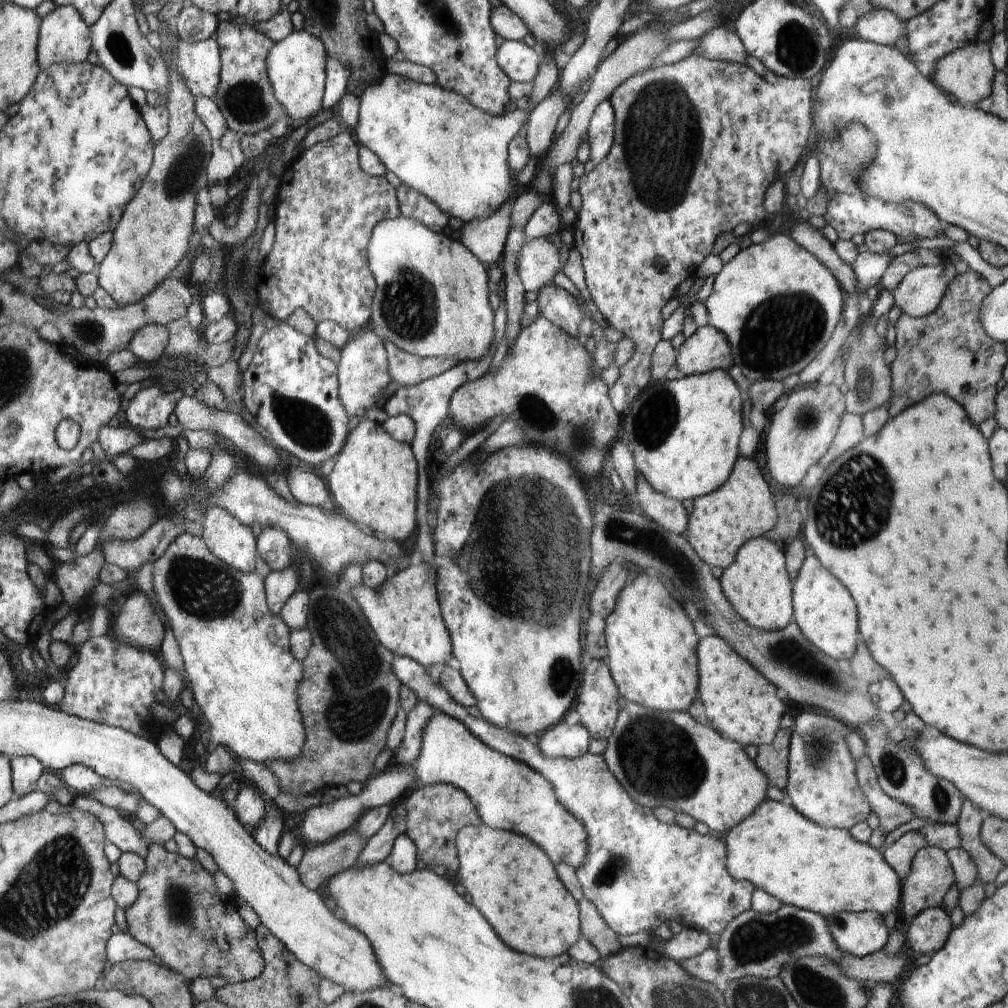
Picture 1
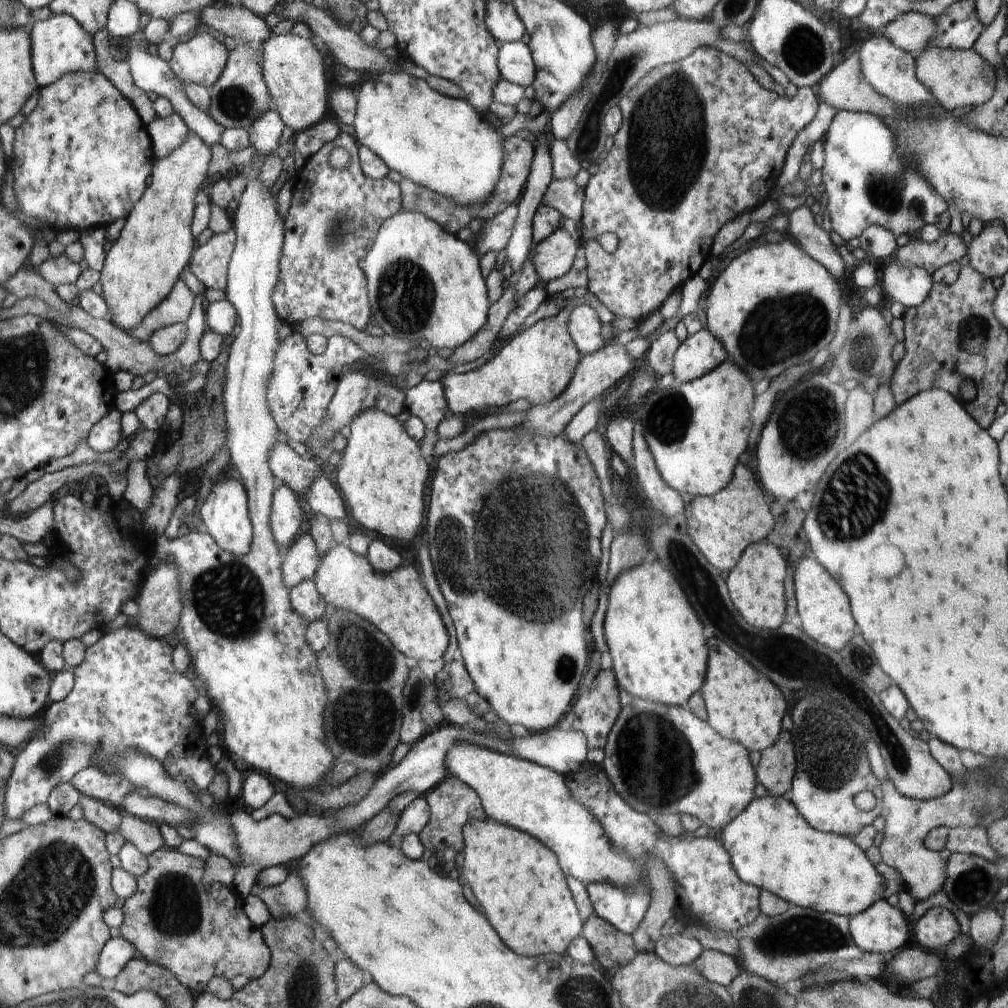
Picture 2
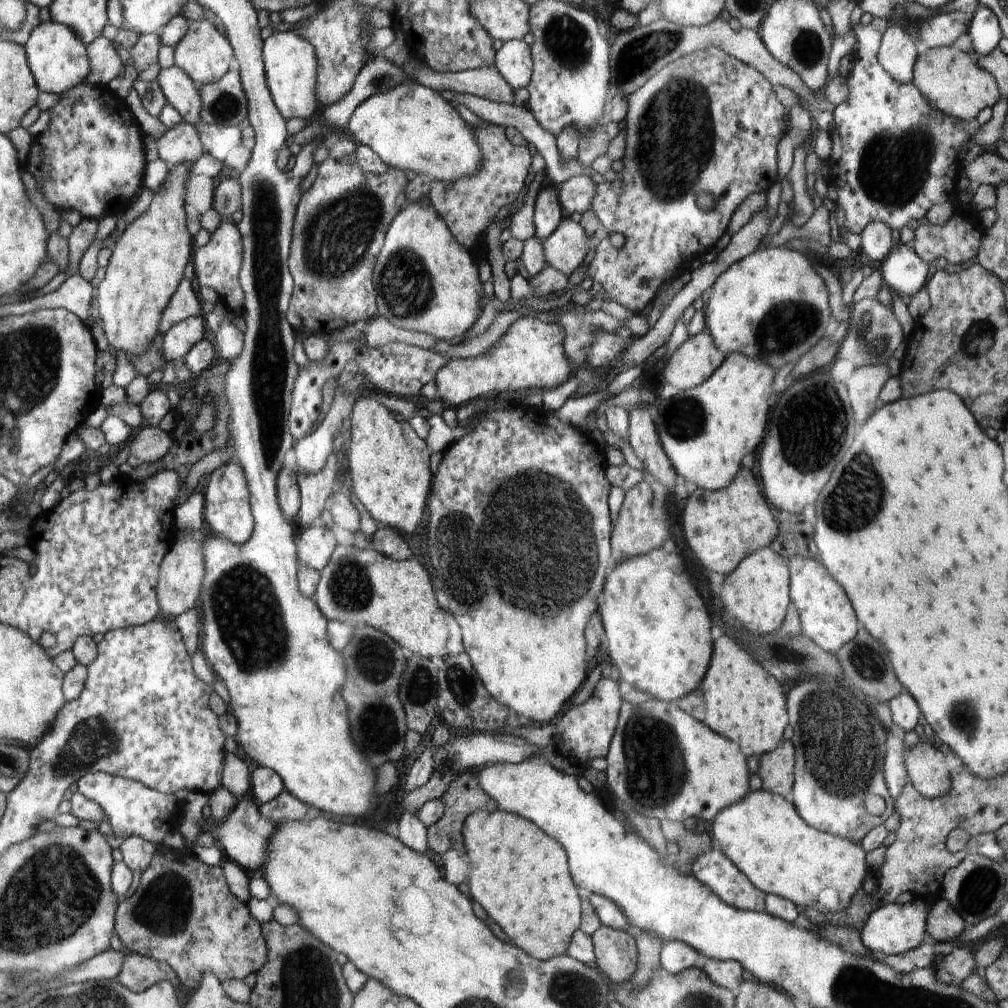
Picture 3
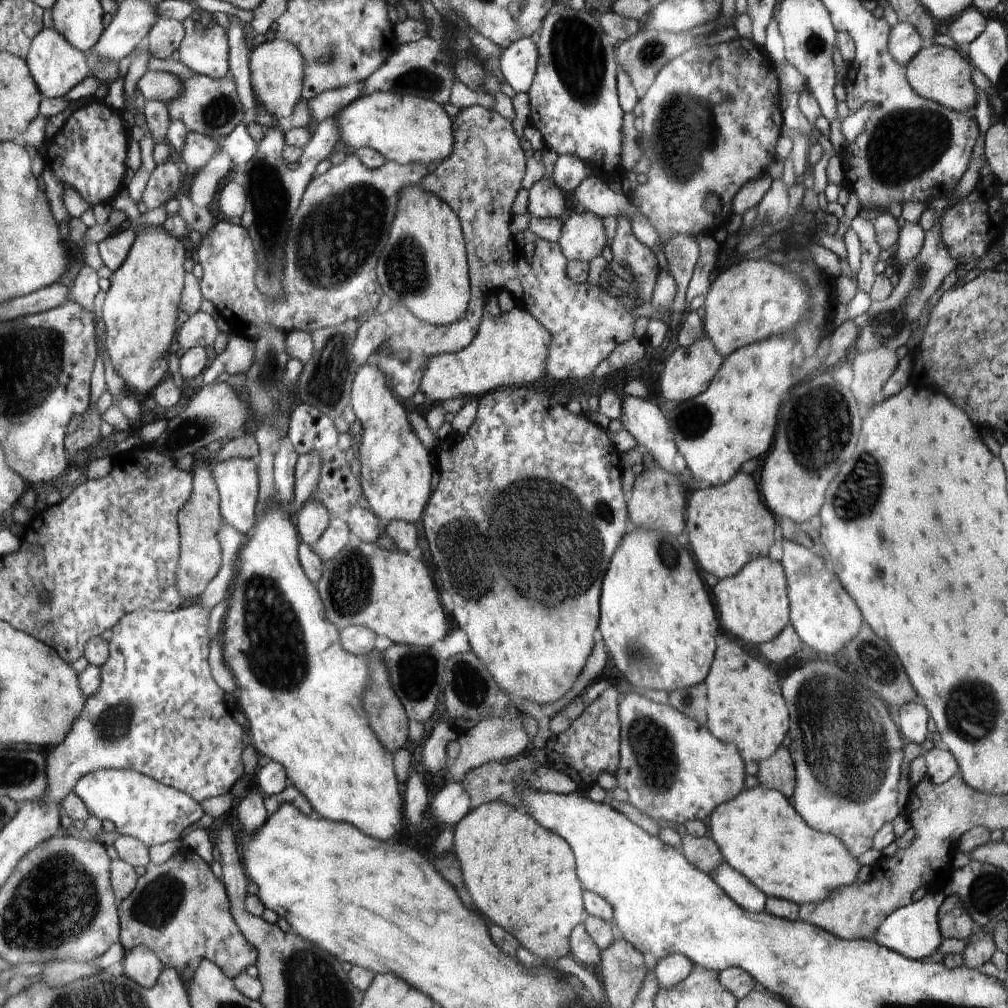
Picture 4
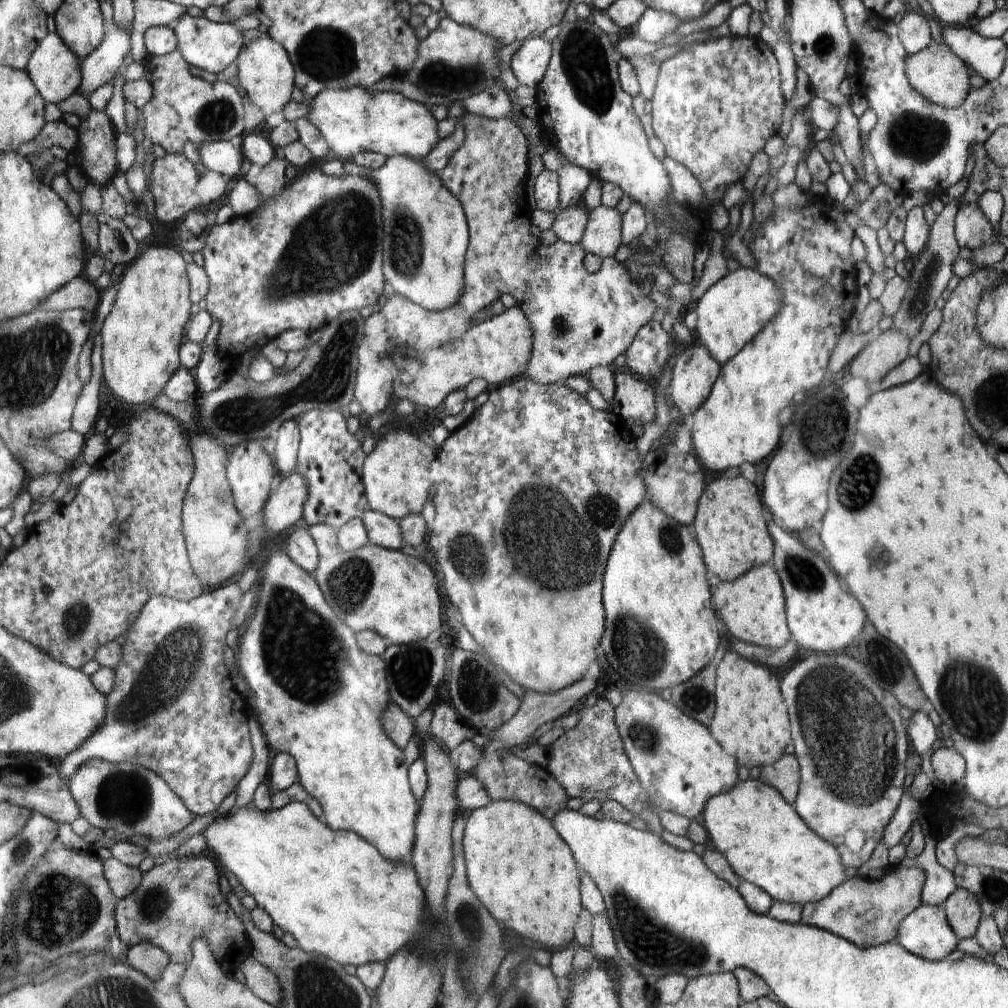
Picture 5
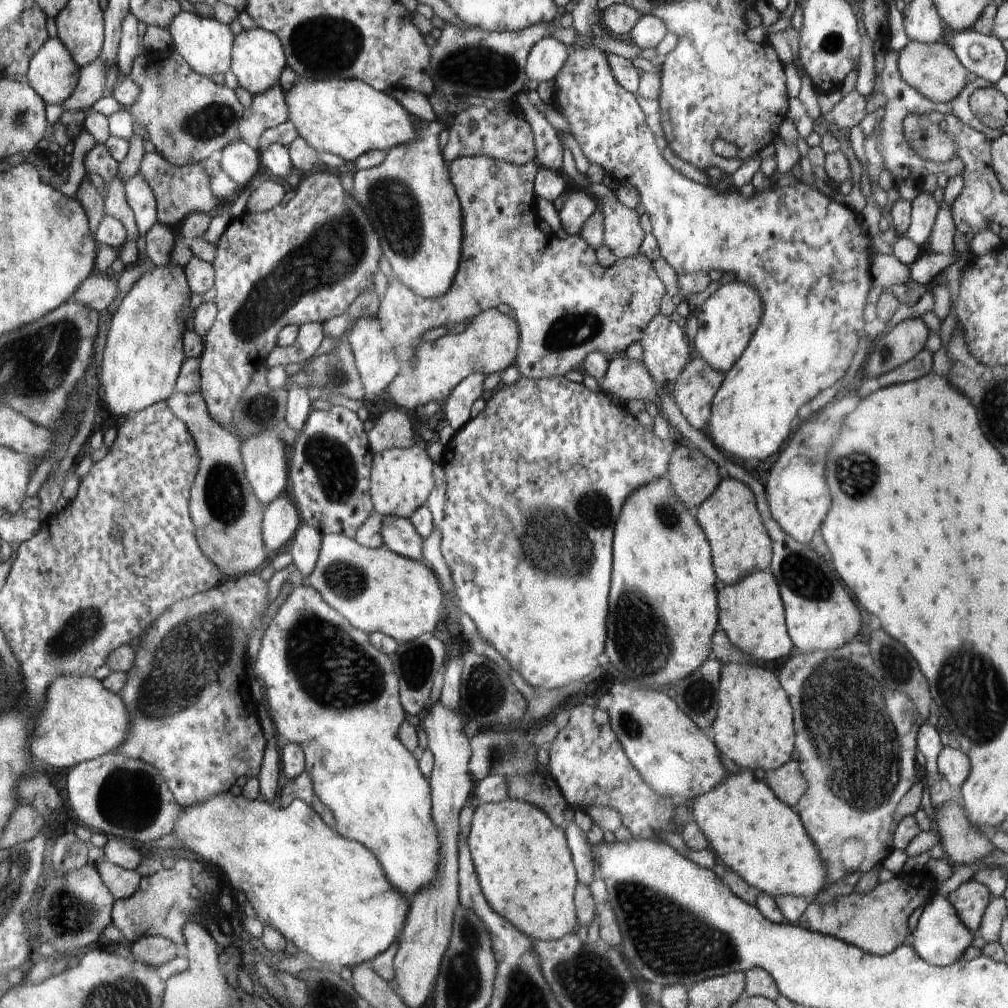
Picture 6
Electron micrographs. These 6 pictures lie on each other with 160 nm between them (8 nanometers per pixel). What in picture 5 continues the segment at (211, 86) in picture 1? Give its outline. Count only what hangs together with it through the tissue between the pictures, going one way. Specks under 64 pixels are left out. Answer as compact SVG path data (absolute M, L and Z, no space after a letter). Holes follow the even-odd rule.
M186 12L171 26L177 38L177 49L182 56L186 56L185 61L189 66L196 66L200 70L221 74L228 64L236 60L238 52L242 50L242 34L233 27L232 23L218 23L204 15L193 17Z

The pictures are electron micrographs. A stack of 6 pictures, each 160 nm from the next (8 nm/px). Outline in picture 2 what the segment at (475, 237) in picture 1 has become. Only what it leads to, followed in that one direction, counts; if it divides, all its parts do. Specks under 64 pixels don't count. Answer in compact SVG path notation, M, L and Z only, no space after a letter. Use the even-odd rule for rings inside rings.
M510 204L505 211L485 220L477 240L479 251L486 254L488 251L498 253L500 250L504 250L512 236L517 216L517 204Z

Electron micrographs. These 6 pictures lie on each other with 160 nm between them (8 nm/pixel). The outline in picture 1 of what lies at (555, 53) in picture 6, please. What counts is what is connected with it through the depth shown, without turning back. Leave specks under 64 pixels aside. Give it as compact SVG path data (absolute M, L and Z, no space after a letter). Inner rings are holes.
M505 38L498 51L498 64L508 74L510 80L532 83L540 71L540 56L528 48L524 41Z

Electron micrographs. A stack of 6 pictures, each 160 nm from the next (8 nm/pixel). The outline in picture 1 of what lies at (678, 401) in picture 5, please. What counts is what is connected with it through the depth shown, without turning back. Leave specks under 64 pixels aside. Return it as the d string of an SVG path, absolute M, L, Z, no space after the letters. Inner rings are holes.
M710 325L698 327L676 351L675 364L684 377L733 367L729 342L722 332Z

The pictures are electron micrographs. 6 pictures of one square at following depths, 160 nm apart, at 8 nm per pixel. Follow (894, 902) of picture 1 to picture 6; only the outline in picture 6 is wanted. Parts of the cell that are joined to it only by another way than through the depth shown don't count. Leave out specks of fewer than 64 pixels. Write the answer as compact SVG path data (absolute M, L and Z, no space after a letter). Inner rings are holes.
M750 769L728 772L722 784L716 784L713 789L694 798L692 808L694 820L709 840L719 865L734 871L750 886L770 897L790 895L805 898L806 895L817 896L824 890L826 869L800 817L792 812L792 808L782 804L767 783L757 779Z

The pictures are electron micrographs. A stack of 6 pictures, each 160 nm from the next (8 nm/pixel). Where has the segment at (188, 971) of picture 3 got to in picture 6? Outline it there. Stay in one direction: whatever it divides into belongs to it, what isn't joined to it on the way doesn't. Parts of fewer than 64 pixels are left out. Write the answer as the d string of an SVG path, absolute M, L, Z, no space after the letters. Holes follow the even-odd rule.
M184 855L182 858L176 860L174 866L172 866L170 870L163 868L150 876L141 877L138 890L136 890L130 898L124 900L118 899L117 902L114 903L113 924L123 934L123 942L126 944L132 944L133 942L136 942L136 940L148 935L156 935L170 939L171 941L174 941L175 945L184 944L185 938L183 931L185 924L196 921L197 923L204 924L207 927L207 920L206 922L202 922L200 914L206 912L205 905L207 901L214 902L213 897L219 896L220 893L221 890L218 887L216 878L212 878L212 874L208 874L208 872L206 872L204 864L202 864L202 862L198 862L195 857ZM193 886L201 887L208 891L210 893L210 897L208 899L202 897L199 899L191 898L190 888Z

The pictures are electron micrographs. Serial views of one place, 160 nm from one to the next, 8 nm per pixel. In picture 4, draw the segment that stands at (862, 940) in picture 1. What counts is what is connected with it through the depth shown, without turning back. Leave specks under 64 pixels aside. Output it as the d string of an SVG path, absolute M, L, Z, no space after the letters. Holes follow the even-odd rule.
M941 887L940 892L939 890L929 891L920 901L912 901L907 903L905 907L896 909L881 922L874 940L883 947L899 952L906 958L914 960L935 959L939 946L944 940L939 931L938 911L945 898L945 888Z

